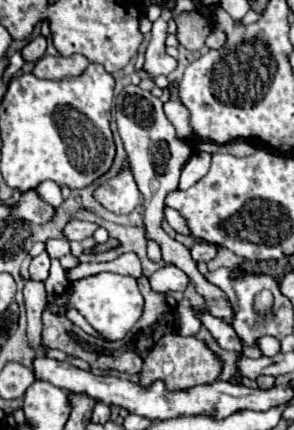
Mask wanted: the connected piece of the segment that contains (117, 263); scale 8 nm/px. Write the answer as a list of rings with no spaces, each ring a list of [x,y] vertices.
[[[124,253],[118,259],[110,263],[98,263],[98,271],[114,271],[114,273],[126,273],[136,279],[142,277],[142,265],[136,253]]]

